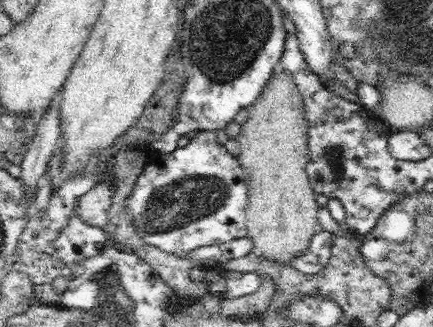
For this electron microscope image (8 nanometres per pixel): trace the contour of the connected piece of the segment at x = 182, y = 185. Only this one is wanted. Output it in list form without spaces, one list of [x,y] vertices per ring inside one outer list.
[[[198,131],[186,146],[178,147],[170,154],[158,154],[152,162],[148,162],[140,178],[136,179],[125,207],[139,240],[186,258],[194,248],[222,244],[247,236],[248,192],[249,179],[237,158],[218,143],[214,131]]]

